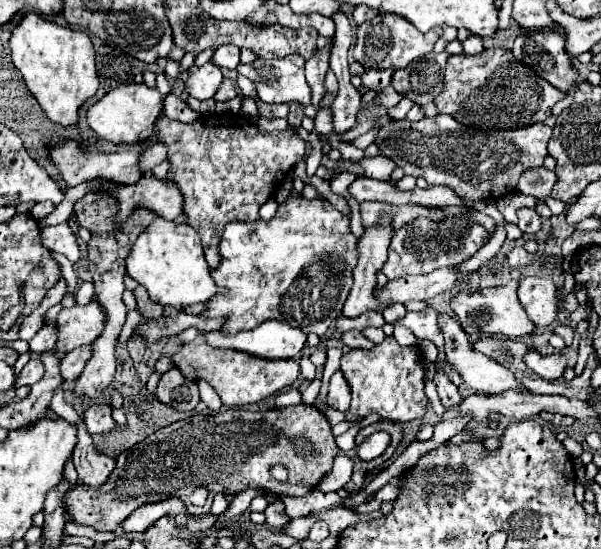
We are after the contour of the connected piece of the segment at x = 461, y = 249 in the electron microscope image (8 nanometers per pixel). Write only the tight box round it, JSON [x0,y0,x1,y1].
[382,217,492,279]

